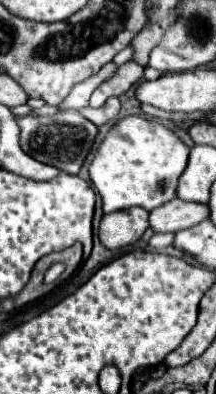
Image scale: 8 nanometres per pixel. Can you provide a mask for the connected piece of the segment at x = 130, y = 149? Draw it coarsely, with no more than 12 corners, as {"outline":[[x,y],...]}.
{"outline":[[121,119],[89,175],[103,213],[175,199],[189,147]]}

